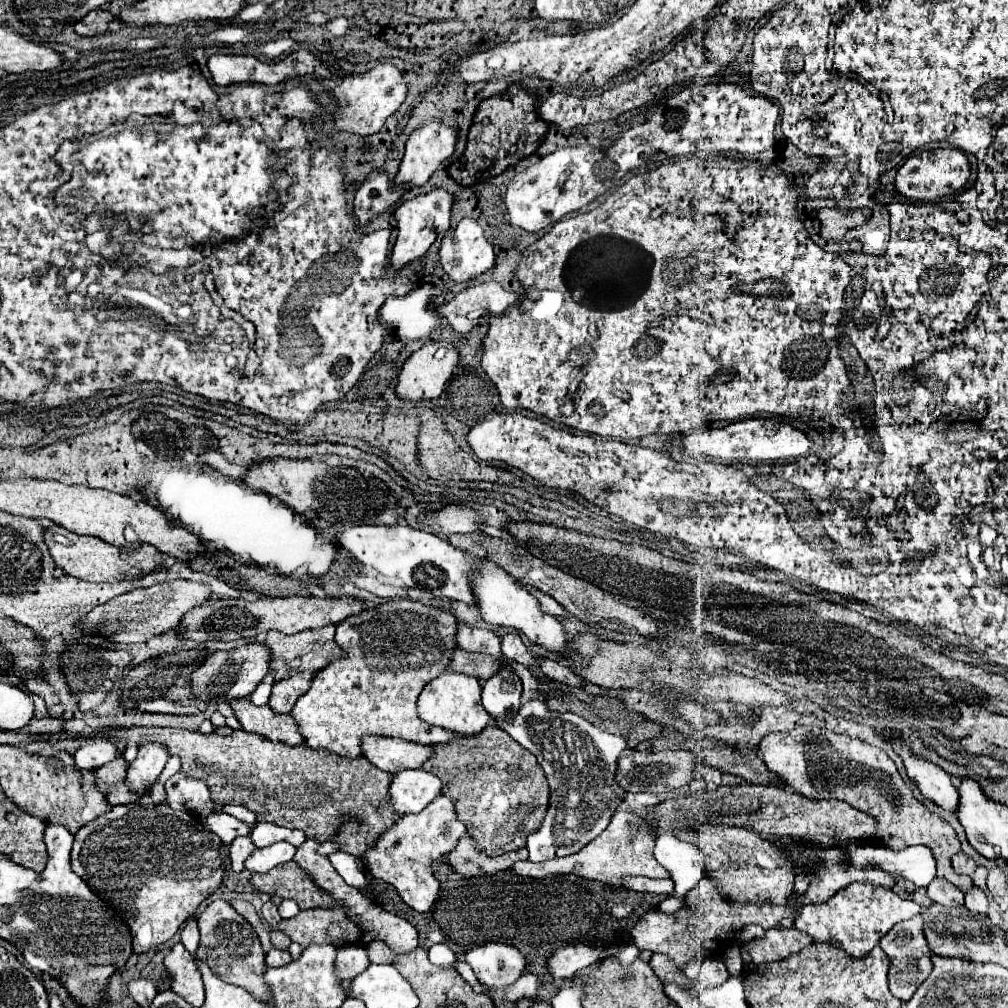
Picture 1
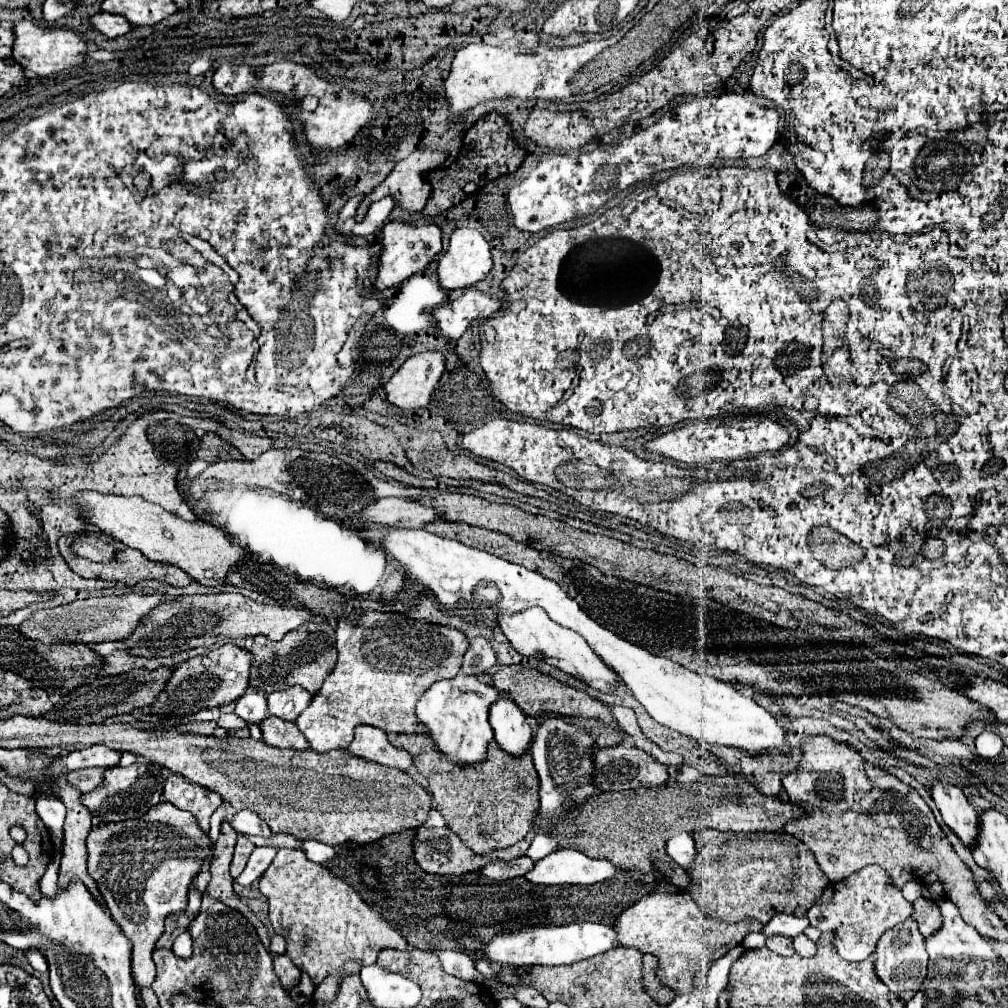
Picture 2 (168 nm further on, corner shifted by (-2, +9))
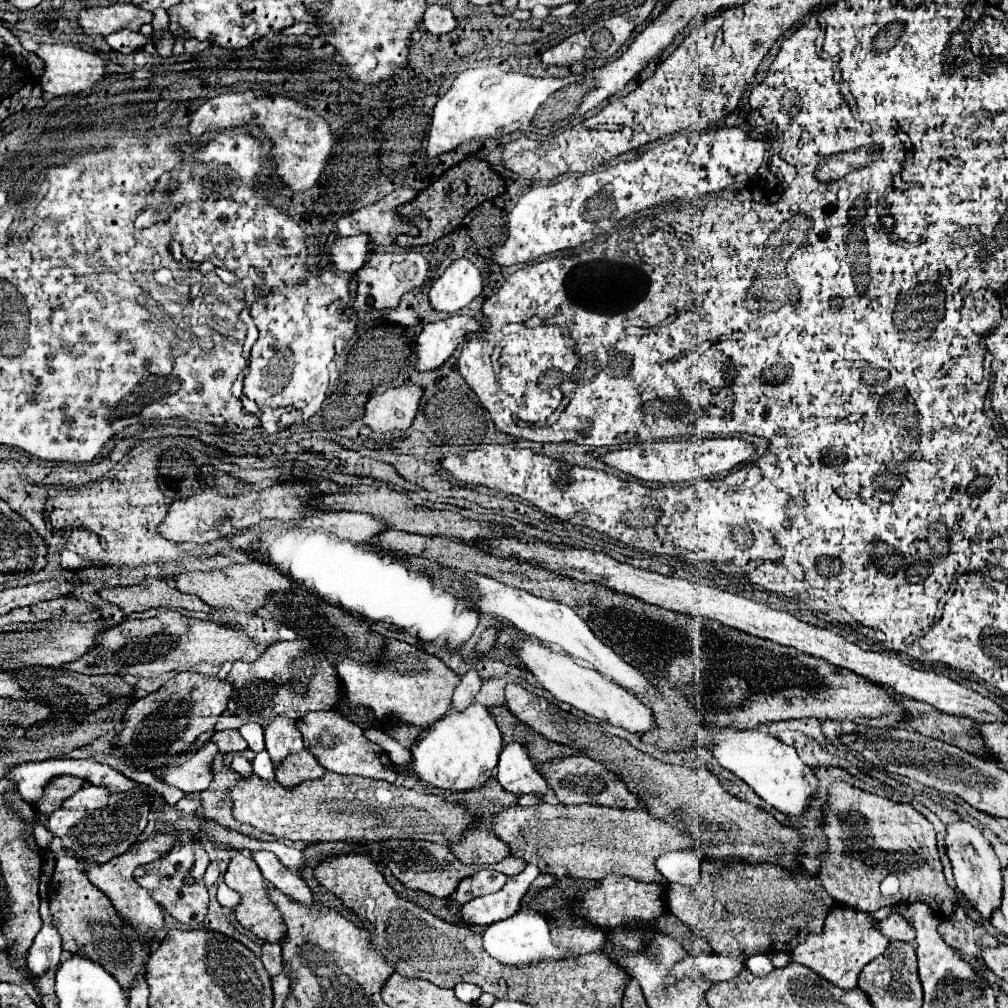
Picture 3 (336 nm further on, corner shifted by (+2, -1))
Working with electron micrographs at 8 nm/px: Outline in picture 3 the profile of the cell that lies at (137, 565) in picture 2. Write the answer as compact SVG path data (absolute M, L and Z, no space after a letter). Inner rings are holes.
M147 578L141 586L103 588L101 598L121 606L121 610L127 614L145 612L151 608L183 608L211 614L211 608L197 596L183 594L159 578Z

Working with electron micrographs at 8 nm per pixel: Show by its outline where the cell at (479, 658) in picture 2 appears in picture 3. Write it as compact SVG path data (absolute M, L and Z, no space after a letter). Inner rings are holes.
M475 670L467 672L467 674L461 678L461 684L459 684L459 686L455 688L455 692L453 692L451 706L453 706L455 710L465 710L465 708L473 702L475 694L479 692L479 688L481 688L481 678L479 678L479 674L477 674Z

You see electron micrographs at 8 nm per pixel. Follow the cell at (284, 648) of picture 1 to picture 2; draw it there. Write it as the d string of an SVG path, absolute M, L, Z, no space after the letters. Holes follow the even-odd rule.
M307 622L297 630L287 632L287 636L279 642L267 640L265 636L255 636L251 646L253 664L251 664L251 686L259 688L263 694L271 694L285 686L303 686L307 692L315 694L323 682L323 678L333 670L337 662L335 648L335 630L329 622Z

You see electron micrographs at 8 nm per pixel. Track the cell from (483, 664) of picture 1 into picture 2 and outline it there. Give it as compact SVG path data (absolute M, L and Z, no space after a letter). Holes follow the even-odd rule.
M513 664L513 666L497 666L495 672L489 674L497 690L505 690L511 694L511 698L519 704L519 708L527 716L541 716L545 712L559 712L563 716L585 716L585 718L601 718L605 724L615 724L615 718L611 716L611 710L601 704L599 700L591 698L579 688L573 688L569 684L563 684L561 680L543 674L535 668Z

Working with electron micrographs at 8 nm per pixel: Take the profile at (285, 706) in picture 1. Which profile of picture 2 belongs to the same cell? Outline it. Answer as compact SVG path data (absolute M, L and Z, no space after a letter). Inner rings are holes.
M295 686L295 688L285 688L283 692L273 692L271 696L267 696L267 700L269 700L269 712L273 716L295 722L295 718L311 702L311 694L305 688Z

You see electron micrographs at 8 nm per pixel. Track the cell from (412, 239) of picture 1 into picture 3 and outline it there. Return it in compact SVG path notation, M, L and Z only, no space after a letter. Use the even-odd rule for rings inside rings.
M401 252L401 254L373 254L371 260L357 272L357 298L353 308L357 312L397 308L401 296L423 284L427 274L427 260L421 252Z

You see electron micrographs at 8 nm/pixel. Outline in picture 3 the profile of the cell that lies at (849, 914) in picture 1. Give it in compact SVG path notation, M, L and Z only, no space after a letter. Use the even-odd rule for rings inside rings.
M847 906L831 908L831 914L825 918L825 928L821 934L807 934L807 940L797 944L791 952L793 962L817 970L821 978L839 986L841 990L851 990L857 986L857 978L865 964L881 956L889 940L875 930L875 922L859 910Z

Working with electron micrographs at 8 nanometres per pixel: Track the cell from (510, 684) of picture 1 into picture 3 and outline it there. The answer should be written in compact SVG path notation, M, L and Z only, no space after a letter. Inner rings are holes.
M509 742L503 746L497 766L497 780L503 790L525 796L525 794L545 794L547 782L535 770L527 750L519 742Z

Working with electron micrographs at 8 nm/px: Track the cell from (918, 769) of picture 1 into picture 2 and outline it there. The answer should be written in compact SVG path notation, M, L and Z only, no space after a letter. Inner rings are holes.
M931 780L931 798L937 804L943 822L969 846L977 838L977 812L963 790L945 780Z

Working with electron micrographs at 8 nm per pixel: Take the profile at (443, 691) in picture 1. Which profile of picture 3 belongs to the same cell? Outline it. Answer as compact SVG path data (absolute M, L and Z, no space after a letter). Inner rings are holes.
M473 702L465 712L451 708L449 714L423 730L413 744L413 772L421 782L433 788L451 792L475 790L485 786L485 782L493 776L501 746L501 732L485 706Z

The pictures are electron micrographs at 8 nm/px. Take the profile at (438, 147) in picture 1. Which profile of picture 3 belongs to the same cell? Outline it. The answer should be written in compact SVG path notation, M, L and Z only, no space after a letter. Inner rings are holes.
M403 186L395 192L391 192L387 198L383 198L367 208L361 208L359 212L339 218L337 220L337 238L367 234L371 238L371 242L375 242L379 246L387 246L387 244L395 242L395 238L399 234L417 232L409 220L399 220L395 214L395 208L399 204L411 202L411 198L415 198L415 196L417 196L417 190Z

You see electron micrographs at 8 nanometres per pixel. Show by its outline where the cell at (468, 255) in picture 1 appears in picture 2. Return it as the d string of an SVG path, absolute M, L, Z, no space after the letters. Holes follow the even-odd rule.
M457 228L447 252L439 258L439 284L447 290L467 288L483 280L493 266L489 244L479 230Z

